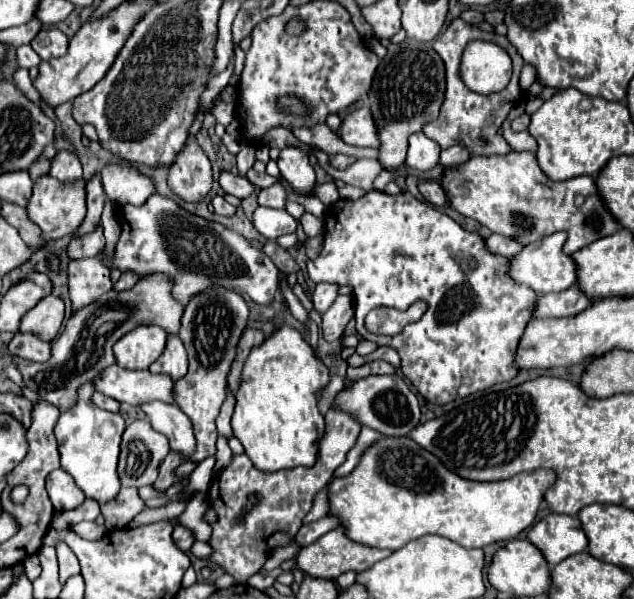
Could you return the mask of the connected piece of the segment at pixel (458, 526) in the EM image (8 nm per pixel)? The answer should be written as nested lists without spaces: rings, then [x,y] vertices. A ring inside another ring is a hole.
[[[382,438],[372,448],[366,450],[356,470],[346,478],[336,478],[330,482],[330,514],[336,514],[346,528],[346,534],[362,544],[374,548],[398,550],[412,540],[426,534],[440,534],[464,548],[484,548],[494,542],[512,540],[522,530],[534,524],[544,492],[556,482],[554,470],[534,470],[522,472],[514,478],[500,482],[472,482],[454,472],[450,472],[434,454],[418,446],[410,438]]]

